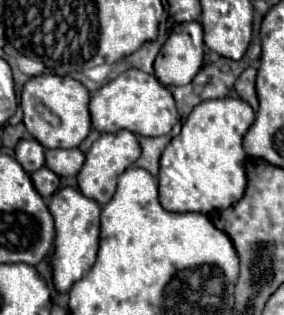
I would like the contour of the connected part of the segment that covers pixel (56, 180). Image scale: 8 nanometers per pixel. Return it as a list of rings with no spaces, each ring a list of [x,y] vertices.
[[[48,167],[38,169],[38,171],[32,173],[30,177],[32,177],[32,183],[34,183],[34,189],[36,189],[44,199],[48,199],[48,197],[60,187],[60,177],[54,175]]]

